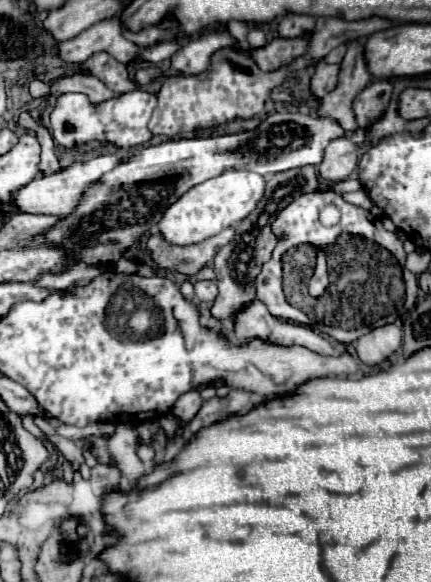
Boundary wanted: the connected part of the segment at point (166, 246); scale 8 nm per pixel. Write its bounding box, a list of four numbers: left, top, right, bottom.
[147,228,233,278]

